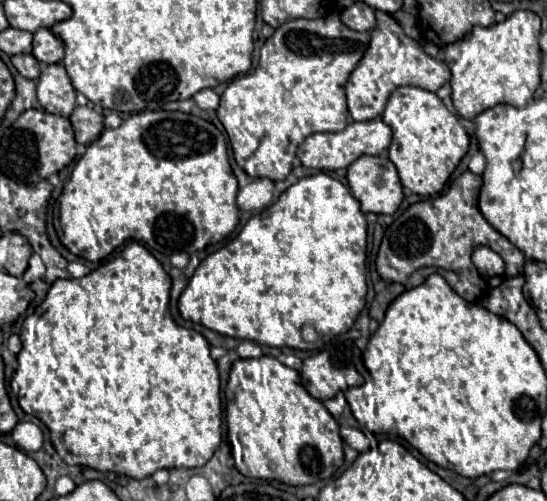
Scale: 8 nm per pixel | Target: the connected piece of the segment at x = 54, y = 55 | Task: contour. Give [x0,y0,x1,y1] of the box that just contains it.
[34,28,64,64]

